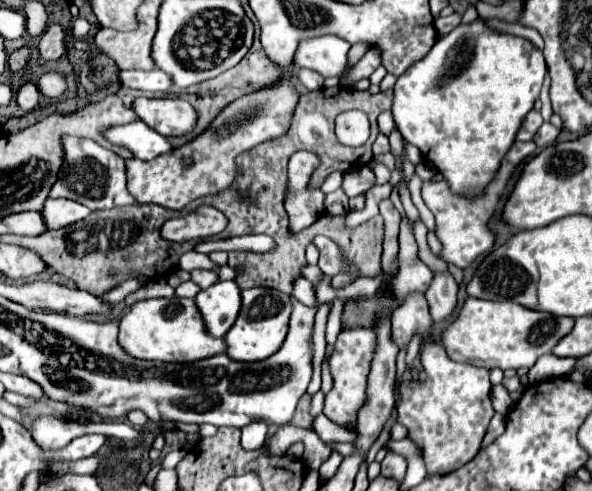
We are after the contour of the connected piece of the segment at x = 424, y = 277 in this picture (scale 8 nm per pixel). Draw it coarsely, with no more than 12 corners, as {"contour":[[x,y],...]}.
{"contour":[[398,183],[390,199],[402,213],[400,273],[392,283],[398,303],[408,291],[426,291],[432,271],[418,245],[402,209]]}

